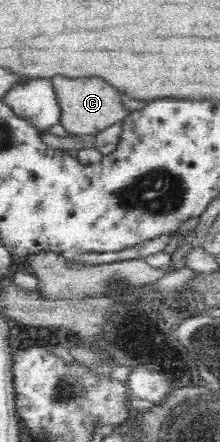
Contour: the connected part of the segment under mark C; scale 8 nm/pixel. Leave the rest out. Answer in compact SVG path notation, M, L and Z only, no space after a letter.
M53 76L51 85L61 107L61 125L69 135L91 136L99 134L101 130L123 123L130 113L121 100L121 92L108 82L97 77L67 78L66 76Z

